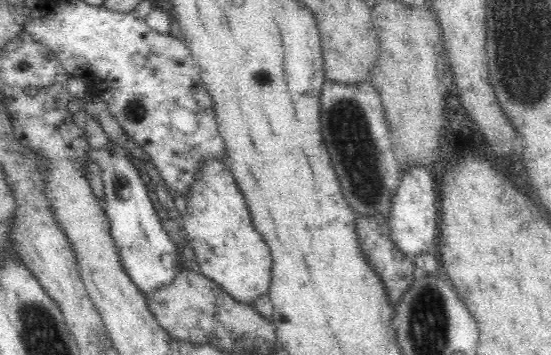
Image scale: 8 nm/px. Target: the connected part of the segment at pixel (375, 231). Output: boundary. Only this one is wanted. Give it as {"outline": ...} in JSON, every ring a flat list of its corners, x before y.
{"outline":[[375,214,373,218,356,216,356,231,361,251,369,265,373,267,373,271,383,280,382,284,385,285,389,301,394,308,414,279,414,261,395,247,391,241,388,219,382,218,381,214]]}

